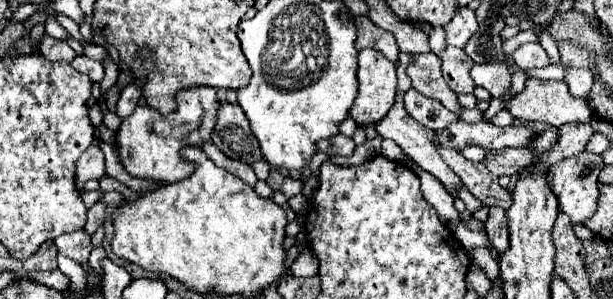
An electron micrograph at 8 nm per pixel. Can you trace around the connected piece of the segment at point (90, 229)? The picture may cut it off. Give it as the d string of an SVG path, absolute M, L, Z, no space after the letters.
M94 204L94 206L88 210L88 220L86 220L84 230L86 230L90 236L100 228L100 224L102 224L102 220L104 220L104 214L106 214L106 206L104 206L104 204Z

